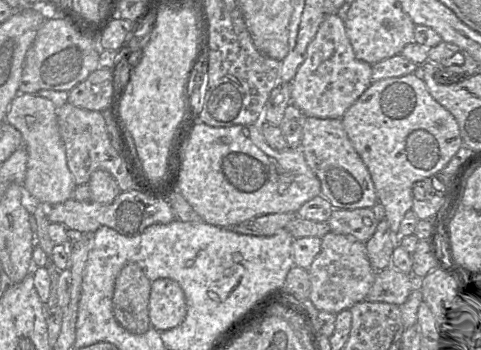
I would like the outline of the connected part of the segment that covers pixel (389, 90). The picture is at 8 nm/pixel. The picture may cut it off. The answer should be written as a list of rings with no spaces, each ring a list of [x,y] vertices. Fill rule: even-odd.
[[[416,73],[372,82],[371,85],[363,92],[363,94],[345,112],[345,114],[341,118],[341,121],[352,146],[361,157],[363,163],[366,165],[370,173],[375,187],[377,200],[380,204],[383,205],[385,209],[385,219],[388,222],[391,231],[398,236],[399,244],[399,227],[401,221],[403,220],[405,214],[408,211],[412,210],[414,184],[441,171],[458,152],[460,147],[463,145],[459,125],[454,116],[434,100],[434,98],[428,91],[423,79],[420,77],[419,74]]]

